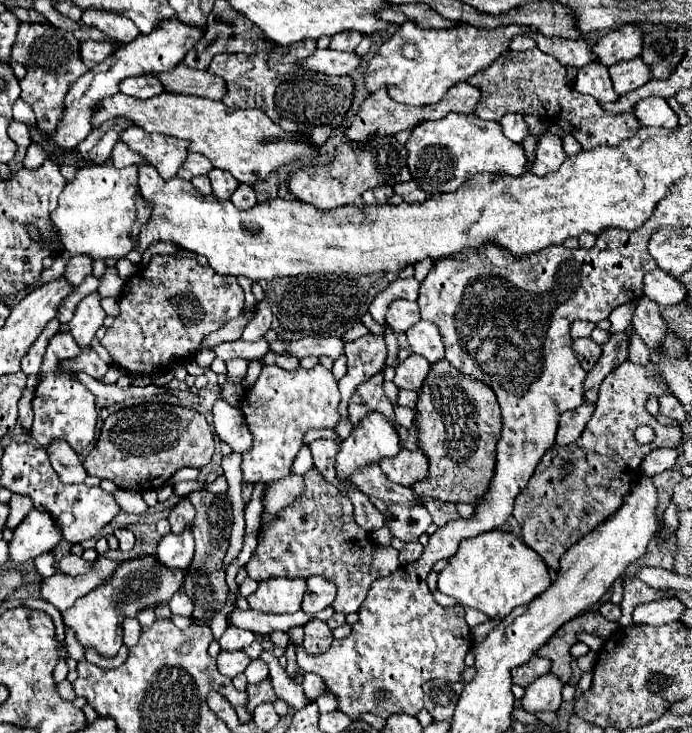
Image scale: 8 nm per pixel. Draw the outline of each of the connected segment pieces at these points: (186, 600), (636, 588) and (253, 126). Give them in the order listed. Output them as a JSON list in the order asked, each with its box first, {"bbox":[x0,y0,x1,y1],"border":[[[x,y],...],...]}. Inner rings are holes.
[{"bbox":[170,587,192,617],"border":[[[182,587],[174,593],[174,597],[170,599],[170,609],[172,609],[172,613],[176,613],[176,615],[184,615],[184,617],[190,617],[192,615],[192,603],[190,603],[190,597],[186,595],[186,591],[182,591]]]},{"bbox":[620,577,668,627],"border":[[[626,577],[624,579],[624,599],[622,599],[622,617],[620,617],[620,625],[628,627],[632,625],[632,611],[636,605],[642,603],[650,603],[650,601],[660,601],[666,599],[668,595],[662,589],[652,589],[648,587],[644,581],[640,581],[638,577]]]},{"bbox":[92,93,316,185],"border":[[[160,93],[150,99],[136,99],[128,95],[110,95],[98,103],[98,111],[92,115],[92,127],[124,117],[132,125],[144,129],[146,133],[164,133],[170,137],[186,139],[188,151],[202,153],[214,167],[228,171],[240,183],[254,185],[258,179],[266,179],[274,169],[286,165],[298,157],[316,157],[316,149],[304,141],[296,141],[294,135],[282,131],[266,113],[254,109],[232,109],[222,101],[198,99],[196,95],[174,95]]]}]

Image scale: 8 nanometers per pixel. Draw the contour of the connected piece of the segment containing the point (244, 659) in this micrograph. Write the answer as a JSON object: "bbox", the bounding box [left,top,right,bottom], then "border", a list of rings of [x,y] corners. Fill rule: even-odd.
{"bbox":[216,651,250,677],"border":[[[222,651],[216,657],[216,661],[218,661],[220,673],[226,677],[236,677],[238,673],[244,673],[244,669],[250,663],[250,659],[244,651]]]}

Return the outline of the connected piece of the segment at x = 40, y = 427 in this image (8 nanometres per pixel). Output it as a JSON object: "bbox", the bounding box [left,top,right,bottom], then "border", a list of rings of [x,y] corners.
{"bbox":[32,333,96,453],"border":[[[56,333],[48,347],[42,361],[40,381],[36,385],[32,409],[34,409],[34,425],[32,435],[42,445],[48,447],[54,439],[64,439],[70,443],[70,447],[80,453],[84,451],[90,441],[94,439],[96,431],[96,407],[94,407],[94,395],[76,379],[74,371],[60,369],[60,363],[66,359],[76,359],[80,355],[78,343],[74,343],[74,337],[70,333]]]}

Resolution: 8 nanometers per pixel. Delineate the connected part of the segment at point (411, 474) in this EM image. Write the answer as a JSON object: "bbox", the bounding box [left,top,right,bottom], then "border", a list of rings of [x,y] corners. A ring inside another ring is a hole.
{"bbox":[380,449,428,487],"border":[[[400,449],[398,455],[394,455],[390,459],[382,459],[380,467],[392,483],[400,483],[404,487],[410,487],[412,483],[422,481],[426,477],[428,459],[418,449],[416,451]]]}

